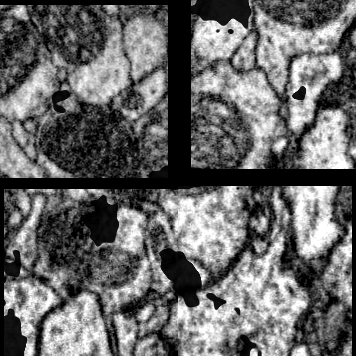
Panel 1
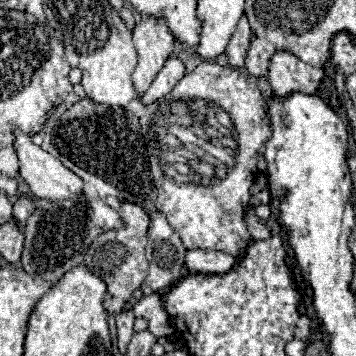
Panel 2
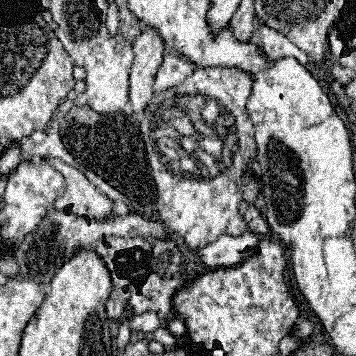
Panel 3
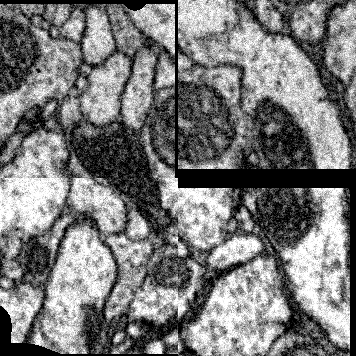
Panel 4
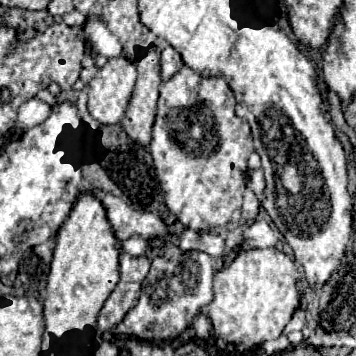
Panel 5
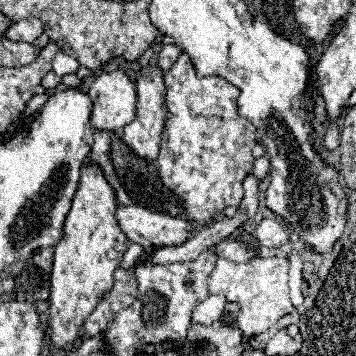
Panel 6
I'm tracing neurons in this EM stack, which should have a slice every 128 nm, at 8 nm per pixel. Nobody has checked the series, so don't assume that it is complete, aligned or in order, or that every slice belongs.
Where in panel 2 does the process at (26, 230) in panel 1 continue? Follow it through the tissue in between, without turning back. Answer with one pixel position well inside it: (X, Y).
(9, 239)

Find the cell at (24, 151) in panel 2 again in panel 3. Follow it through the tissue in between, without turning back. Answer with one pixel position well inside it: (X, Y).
(81, 197)

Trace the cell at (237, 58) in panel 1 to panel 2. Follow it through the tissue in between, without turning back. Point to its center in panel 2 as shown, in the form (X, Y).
(235, 52)

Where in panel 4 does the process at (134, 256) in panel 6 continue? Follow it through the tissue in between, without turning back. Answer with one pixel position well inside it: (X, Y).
(138, 228)

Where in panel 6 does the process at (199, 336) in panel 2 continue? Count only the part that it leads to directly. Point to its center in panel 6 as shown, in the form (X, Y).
(261, 286)

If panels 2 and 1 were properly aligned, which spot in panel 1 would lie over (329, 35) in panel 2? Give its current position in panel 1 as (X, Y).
(342, 25)

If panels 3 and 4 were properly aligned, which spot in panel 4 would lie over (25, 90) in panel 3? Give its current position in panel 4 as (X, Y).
(22, 94)

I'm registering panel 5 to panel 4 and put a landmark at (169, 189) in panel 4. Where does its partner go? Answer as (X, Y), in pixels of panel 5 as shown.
(169, 192)

